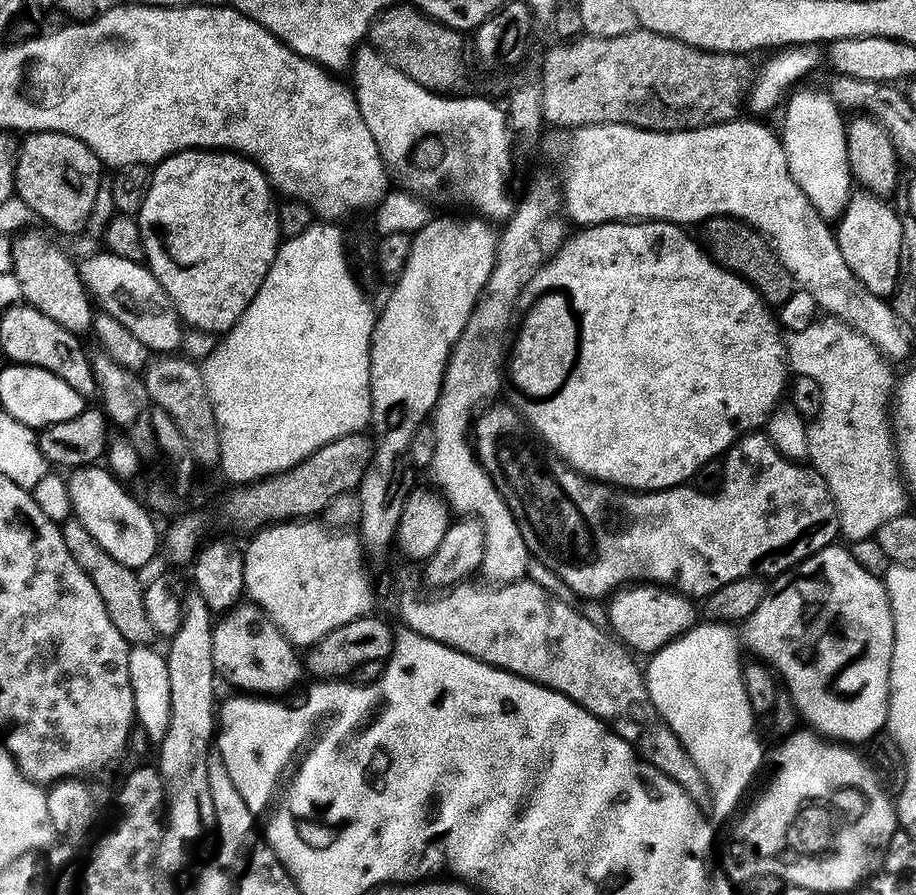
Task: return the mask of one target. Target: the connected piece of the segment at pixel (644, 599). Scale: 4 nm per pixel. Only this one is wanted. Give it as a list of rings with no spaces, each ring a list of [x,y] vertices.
[[[636,582],[631,586],[621,587],[612,593],[607,601],[606,607],[609,616],[609,629],[613,636],[624,645],[625,648],[633,653],[651,654],[657,652],[659,648],[664,648],[671,640],[679,641],[683,632],[688,632],[696,624],[696,612],[698,616],[698,608],[696,608],[689,597],[673,590],[668,586],[657,586],[651,582]]]

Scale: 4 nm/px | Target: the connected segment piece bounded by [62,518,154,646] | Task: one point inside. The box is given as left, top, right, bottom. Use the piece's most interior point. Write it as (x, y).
(121, 592)

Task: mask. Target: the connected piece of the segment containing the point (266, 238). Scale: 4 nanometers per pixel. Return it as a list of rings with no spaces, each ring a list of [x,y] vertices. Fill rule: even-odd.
[[[192,148],[189,152],[176,152],[172,156],[167,156],[165,160],[161,160],[151,169],[148,177],[148,189],[142,198],[142,206],[134,219],[140,226],[146,267],[154,274],[154,278],[170,298],[170,302],[175,306],[176,312],[185,325],[210,333],[223,334],[236,325],[238,318],[242,318],[242,314],[250,306],[254,294],[258,294],[258,290],[274,262],[276,249],[282,243],[278,218],[276,217],[278,204],[277,201],[272,201],[272,196],[274,197],[274,189],[268,183],[267,178],[264,177],[263,170],[253,160],[240,155],[239,152]]]

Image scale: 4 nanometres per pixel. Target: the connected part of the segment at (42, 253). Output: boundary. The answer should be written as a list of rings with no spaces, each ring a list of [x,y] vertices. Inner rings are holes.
[[[25,231],[14,240],[14,273],[21,287],[23,303],[37,308],[46,318],[54,318],[58,326],[77,334],[87,333],[92,326],[94,306],[80,279],[79,267],[63,247],[58,248],[36,232]]]

